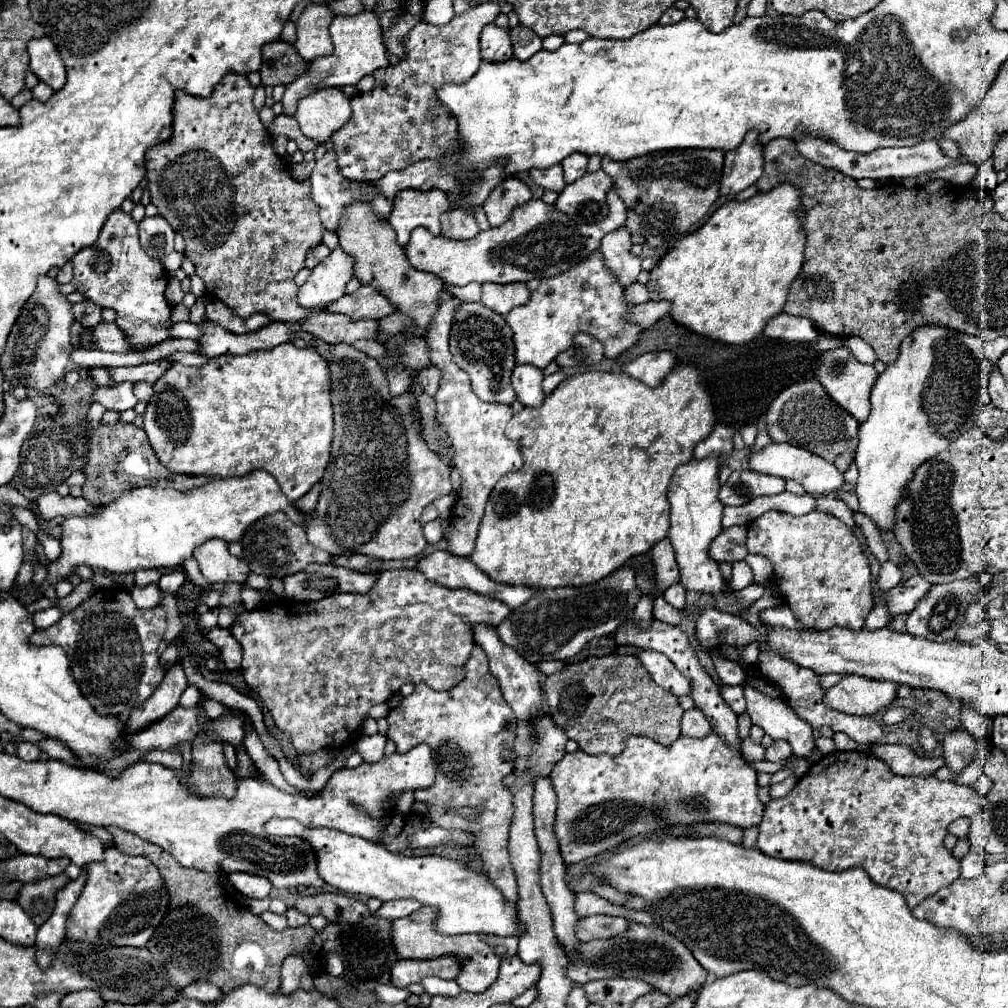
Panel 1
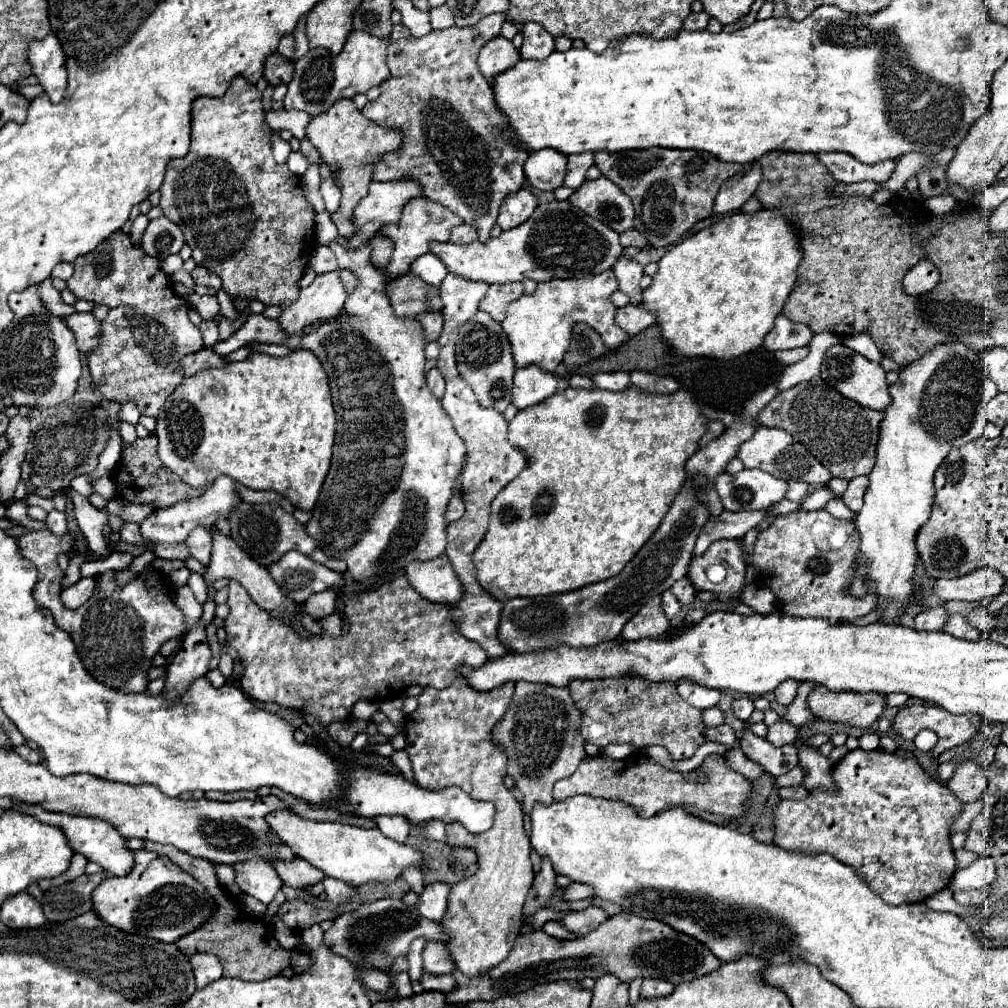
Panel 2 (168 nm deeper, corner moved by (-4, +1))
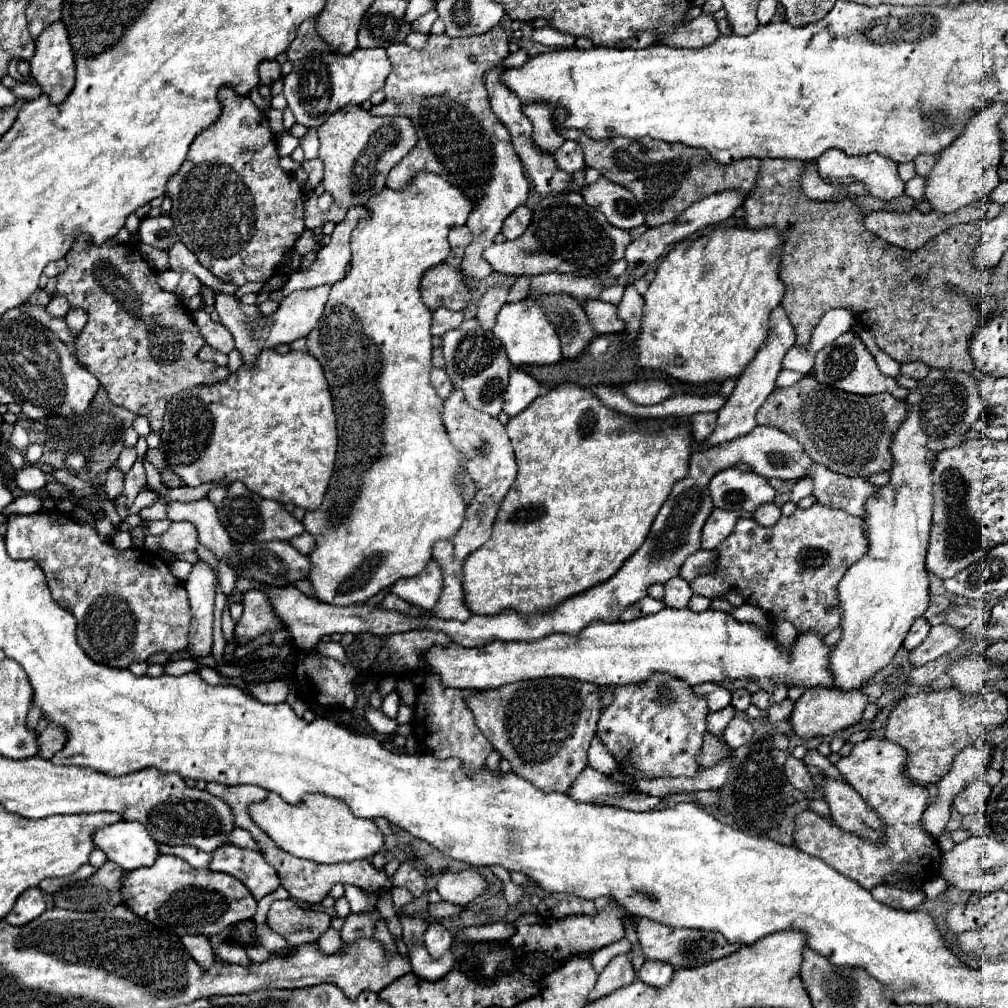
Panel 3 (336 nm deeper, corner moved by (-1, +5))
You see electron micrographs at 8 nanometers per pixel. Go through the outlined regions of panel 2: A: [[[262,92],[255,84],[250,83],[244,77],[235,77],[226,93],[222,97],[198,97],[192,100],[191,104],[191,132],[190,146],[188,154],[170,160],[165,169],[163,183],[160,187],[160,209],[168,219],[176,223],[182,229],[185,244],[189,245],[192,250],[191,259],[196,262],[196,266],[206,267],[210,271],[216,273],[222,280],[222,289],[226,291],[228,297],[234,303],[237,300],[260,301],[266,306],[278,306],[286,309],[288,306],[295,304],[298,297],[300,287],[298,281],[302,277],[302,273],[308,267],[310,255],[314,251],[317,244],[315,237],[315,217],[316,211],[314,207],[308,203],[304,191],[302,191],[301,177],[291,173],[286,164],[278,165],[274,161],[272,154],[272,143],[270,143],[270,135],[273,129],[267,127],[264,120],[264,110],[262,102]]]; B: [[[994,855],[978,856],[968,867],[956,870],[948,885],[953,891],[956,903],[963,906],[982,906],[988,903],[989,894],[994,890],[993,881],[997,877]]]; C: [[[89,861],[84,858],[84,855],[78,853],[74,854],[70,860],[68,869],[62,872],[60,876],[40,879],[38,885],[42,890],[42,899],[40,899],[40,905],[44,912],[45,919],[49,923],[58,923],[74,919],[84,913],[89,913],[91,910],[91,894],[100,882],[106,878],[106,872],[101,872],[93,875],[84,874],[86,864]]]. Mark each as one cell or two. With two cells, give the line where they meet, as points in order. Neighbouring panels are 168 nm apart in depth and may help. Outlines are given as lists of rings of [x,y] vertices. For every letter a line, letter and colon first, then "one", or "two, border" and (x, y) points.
A: one
B: two, border (991, 884), (980, 888), (960, 889), (954, 893)
C: two, border (83, 874), (62, 884), (42, 891)

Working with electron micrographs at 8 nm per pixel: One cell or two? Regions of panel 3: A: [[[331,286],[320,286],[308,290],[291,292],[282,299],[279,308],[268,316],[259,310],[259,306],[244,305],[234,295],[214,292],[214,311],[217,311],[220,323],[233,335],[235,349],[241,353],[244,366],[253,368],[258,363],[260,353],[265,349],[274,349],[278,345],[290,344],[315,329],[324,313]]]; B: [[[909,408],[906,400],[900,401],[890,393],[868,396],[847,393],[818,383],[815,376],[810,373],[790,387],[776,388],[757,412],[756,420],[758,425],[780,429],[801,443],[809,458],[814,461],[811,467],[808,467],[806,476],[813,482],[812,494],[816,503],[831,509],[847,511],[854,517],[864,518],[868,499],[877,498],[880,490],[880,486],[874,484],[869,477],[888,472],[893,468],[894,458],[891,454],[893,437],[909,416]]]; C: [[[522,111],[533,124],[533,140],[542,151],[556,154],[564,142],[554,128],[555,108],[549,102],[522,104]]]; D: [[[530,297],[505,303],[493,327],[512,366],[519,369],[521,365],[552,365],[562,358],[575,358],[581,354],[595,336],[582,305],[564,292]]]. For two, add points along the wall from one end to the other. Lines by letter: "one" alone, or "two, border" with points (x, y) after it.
A: one
B: two, border (814, 462), (819, 462), (830, 470), (848, 476), (868, 478)
C: one
D: two, border (536, 298), (544, 315), (556, 332), (562, 357)

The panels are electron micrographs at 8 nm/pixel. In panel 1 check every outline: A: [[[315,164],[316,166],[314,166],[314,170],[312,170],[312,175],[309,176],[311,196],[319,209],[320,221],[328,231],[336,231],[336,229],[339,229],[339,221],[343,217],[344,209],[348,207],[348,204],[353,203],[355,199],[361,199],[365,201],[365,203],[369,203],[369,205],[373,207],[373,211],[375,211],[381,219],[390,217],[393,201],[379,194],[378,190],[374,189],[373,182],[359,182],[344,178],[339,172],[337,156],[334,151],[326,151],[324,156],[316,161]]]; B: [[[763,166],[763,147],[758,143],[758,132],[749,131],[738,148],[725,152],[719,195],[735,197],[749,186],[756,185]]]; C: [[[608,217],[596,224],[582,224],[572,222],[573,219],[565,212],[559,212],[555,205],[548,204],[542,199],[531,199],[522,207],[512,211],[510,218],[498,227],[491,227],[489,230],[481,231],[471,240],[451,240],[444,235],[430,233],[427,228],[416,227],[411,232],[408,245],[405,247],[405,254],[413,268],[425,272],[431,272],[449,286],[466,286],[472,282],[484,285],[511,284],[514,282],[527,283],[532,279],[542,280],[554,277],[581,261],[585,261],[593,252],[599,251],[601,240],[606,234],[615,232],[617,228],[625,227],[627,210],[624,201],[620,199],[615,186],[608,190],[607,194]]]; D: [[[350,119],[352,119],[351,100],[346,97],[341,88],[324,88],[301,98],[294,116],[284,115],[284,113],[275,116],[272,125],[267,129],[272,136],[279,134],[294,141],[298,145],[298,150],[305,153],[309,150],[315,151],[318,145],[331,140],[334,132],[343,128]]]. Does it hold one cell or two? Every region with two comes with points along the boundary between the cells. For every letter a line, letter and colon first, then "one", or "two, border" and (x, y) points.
A: one
B: one
C: one
D: two, border (293, 116), (299, 129), (307, 137), (319, 144)

